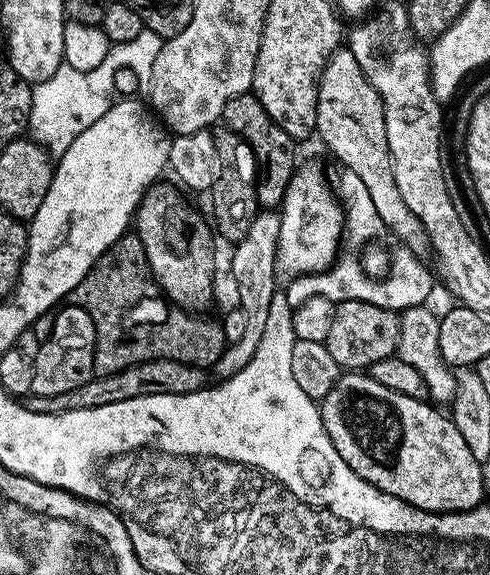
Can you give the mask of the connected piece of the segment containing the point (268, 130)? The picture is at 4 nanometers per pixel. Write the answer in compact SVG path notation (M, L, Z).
M240 93L235 95L235 99L227 99L227 107L223 107L221 112L221 121L224 128L235 131L251 147L253 152L253 164L257 170L257 203L262 210L276 210L285 197L287 187L293 178L293 172L296 171L299 164L297 158L298 142L293 140L271 115L267 115L263 103L254 93Z

